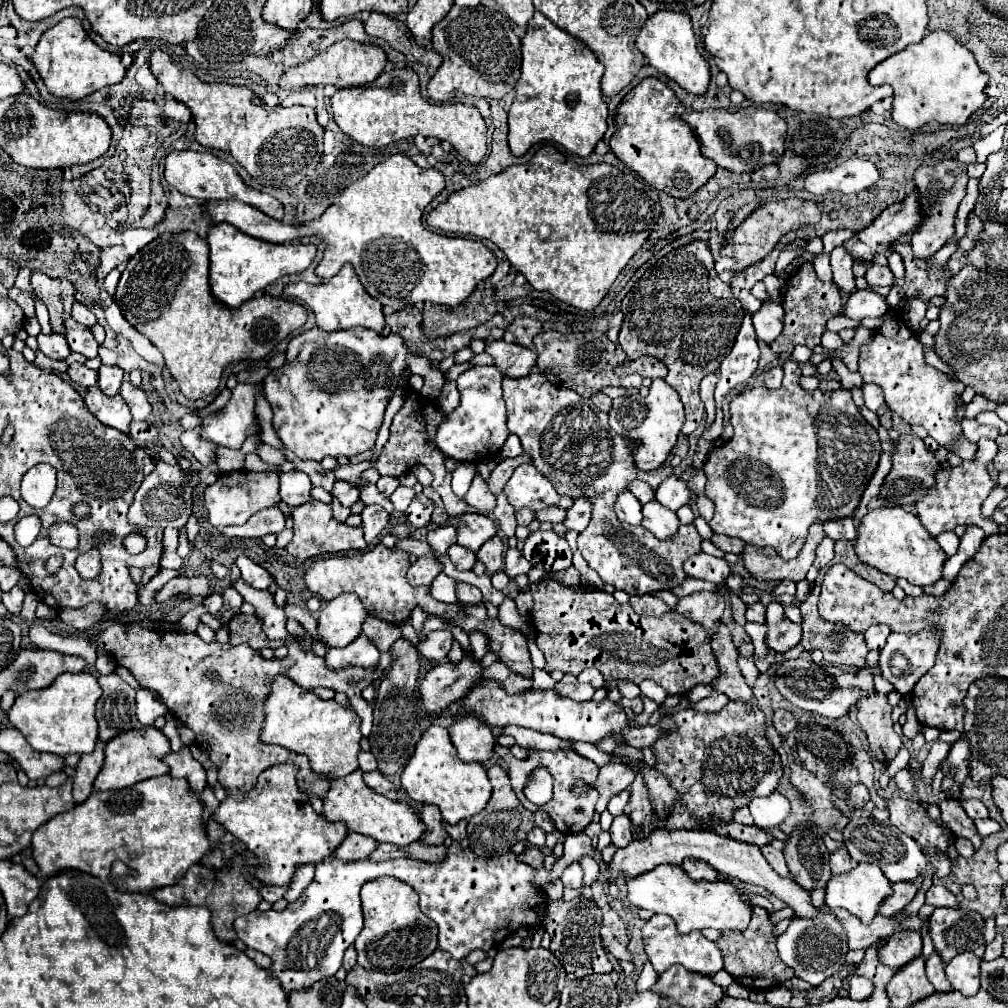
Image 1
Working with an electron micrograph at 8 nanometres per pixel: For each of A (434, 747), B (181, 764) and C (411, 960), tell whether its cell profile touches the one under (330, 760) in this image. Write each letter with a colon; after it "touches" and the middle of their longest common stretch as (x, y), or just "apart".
A: apart
B: apart
C: apart

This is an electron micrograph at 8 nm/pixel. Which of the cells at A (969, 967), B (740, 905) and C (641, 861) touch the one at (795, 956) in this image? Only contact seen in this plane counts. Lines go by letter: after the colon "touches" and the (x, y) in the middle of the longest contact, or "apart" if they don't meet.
A: apart
B: apart
C: touches (806, 916)

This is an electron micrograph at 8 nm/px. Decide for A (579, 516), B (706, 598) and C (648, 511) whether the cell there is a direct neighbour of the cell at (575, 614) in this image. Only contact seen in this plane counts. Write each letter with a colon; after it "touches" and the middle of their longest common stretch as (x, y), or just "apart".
A: apart
B: touches (694, 622)
C: apart

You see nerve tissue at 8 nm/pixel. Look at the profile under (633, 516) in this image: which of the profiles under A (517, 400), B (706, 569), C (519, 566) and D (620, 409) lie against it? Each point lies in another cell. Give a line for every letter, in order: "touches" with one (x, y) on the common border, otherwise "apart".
A: touches (617, 516)
B: apart
C: apart
D: apart

